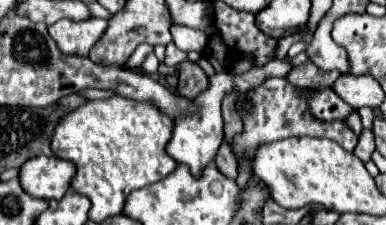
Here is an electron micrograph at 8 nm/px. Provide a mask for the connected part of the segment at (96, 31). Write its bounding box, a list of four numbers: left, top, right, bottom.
[48,18,108,56]

